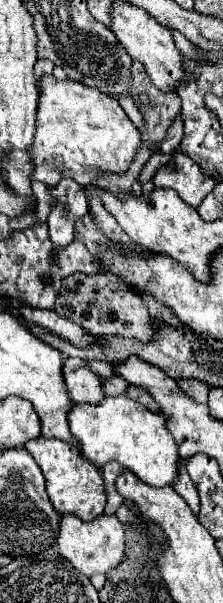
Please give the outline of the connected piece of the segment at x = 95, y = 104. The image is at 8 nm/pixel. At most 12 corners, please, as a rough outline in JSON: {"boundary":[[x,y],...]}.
{"boundary":[[41,80],[33,180],[125,174],[141,132],[117,100]]}

